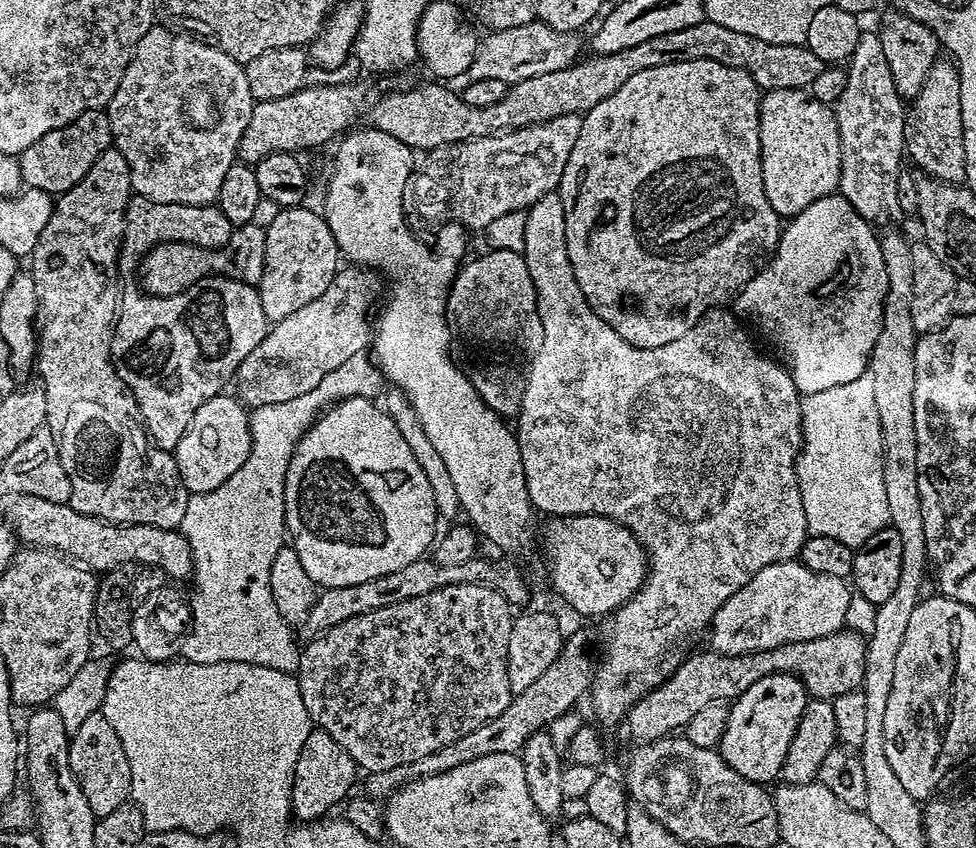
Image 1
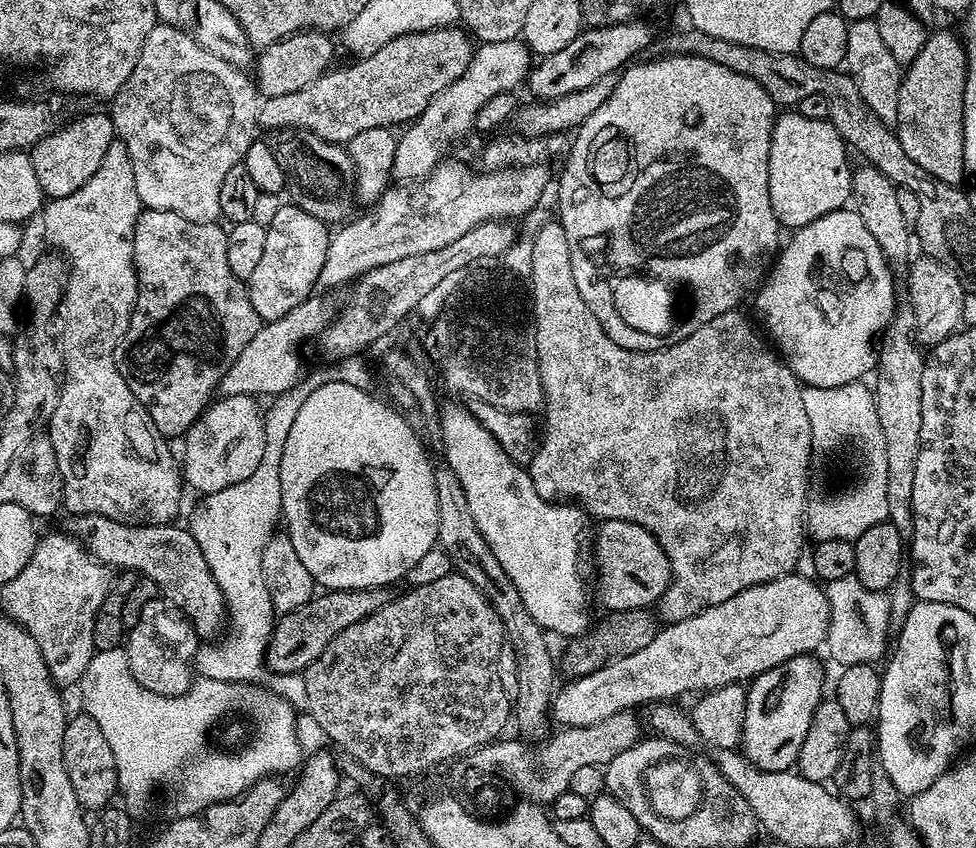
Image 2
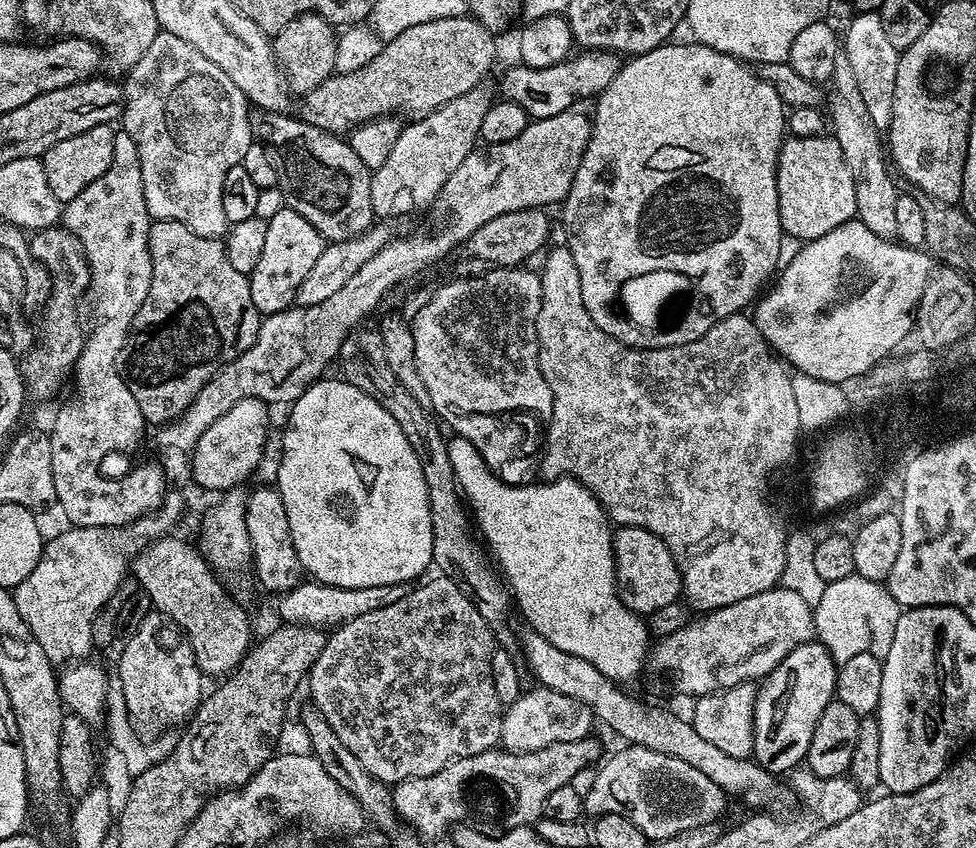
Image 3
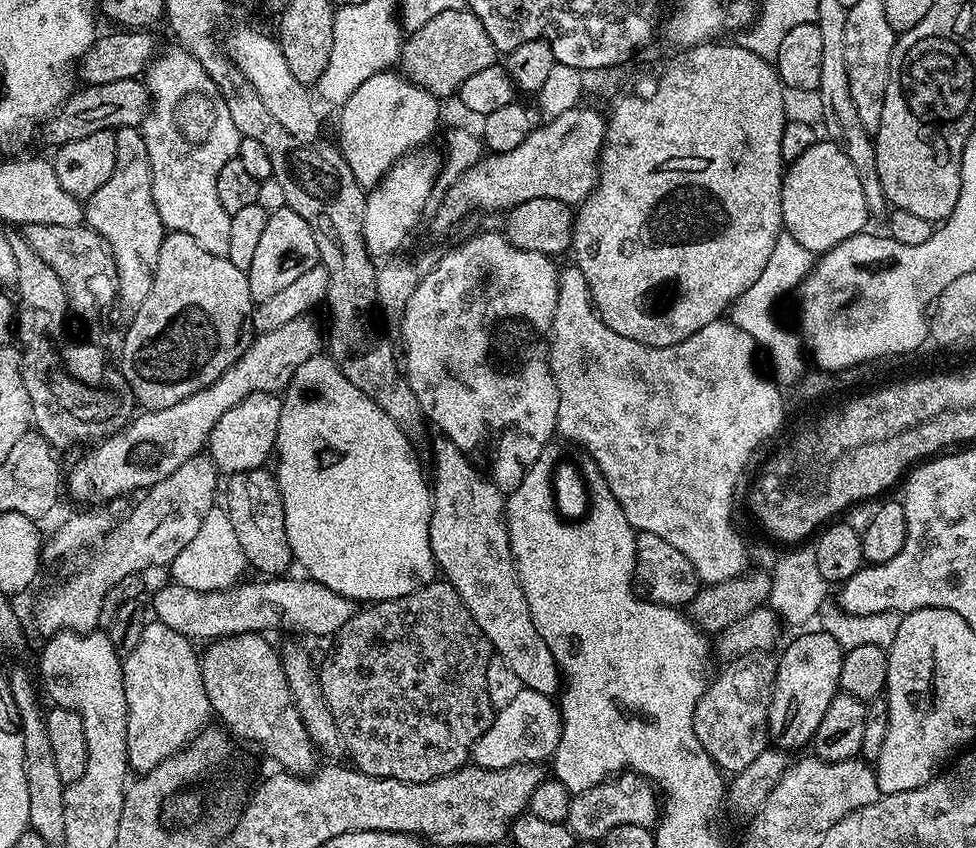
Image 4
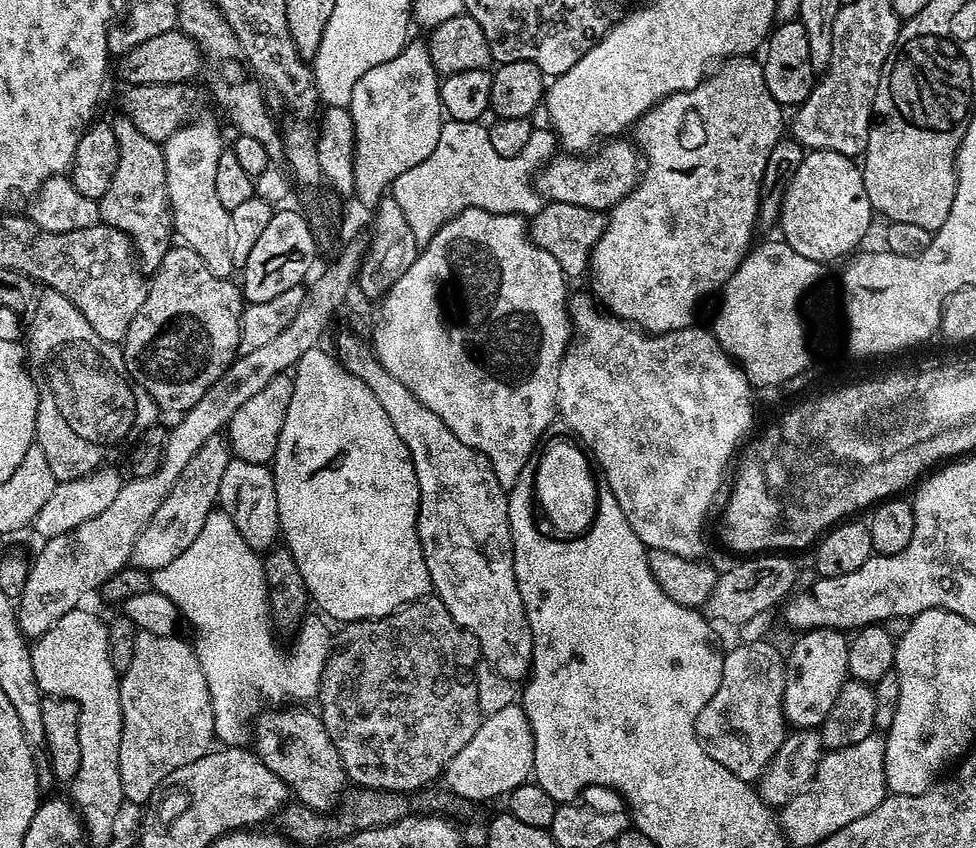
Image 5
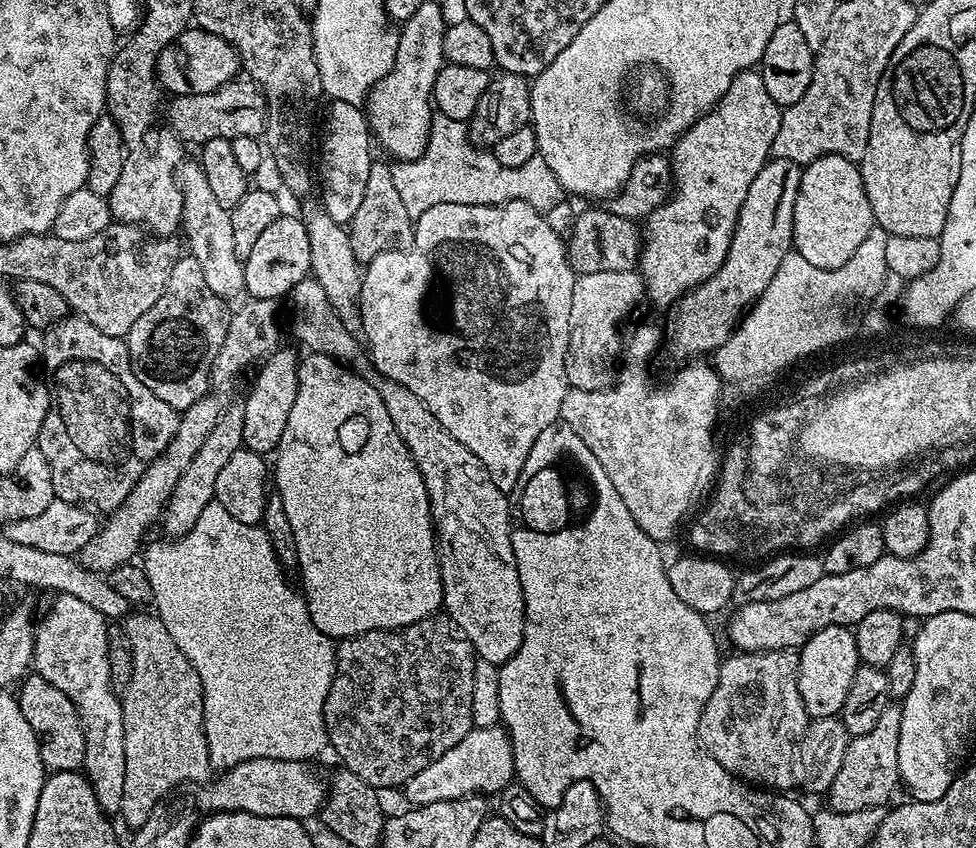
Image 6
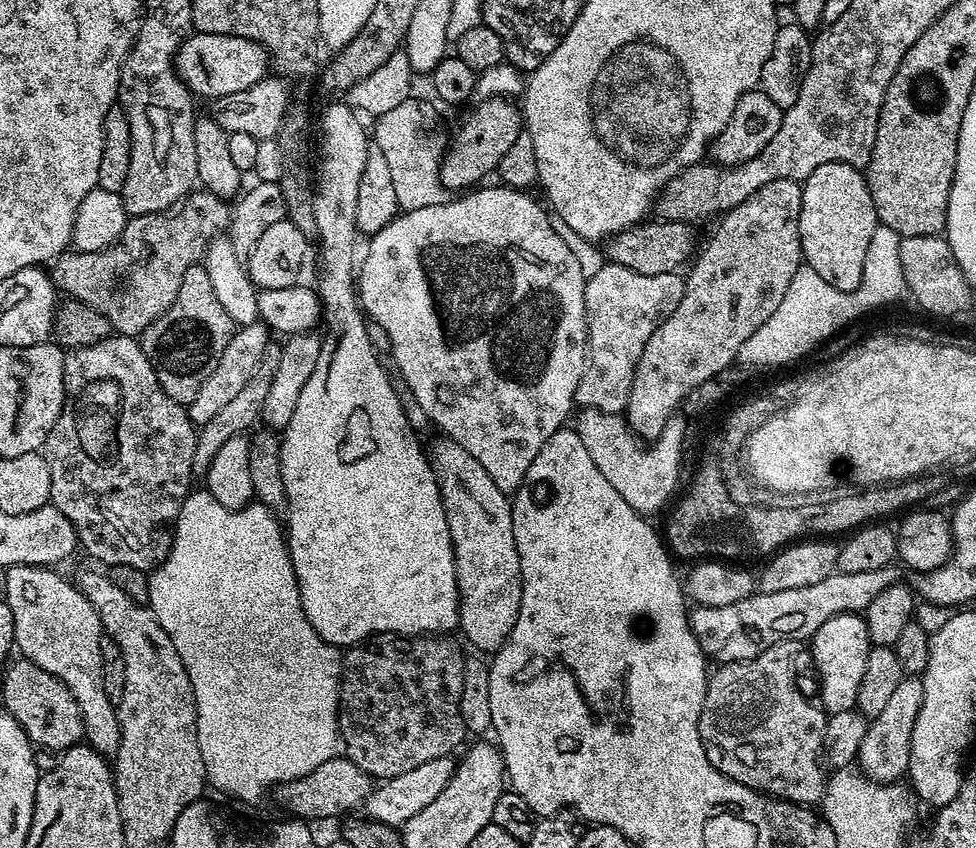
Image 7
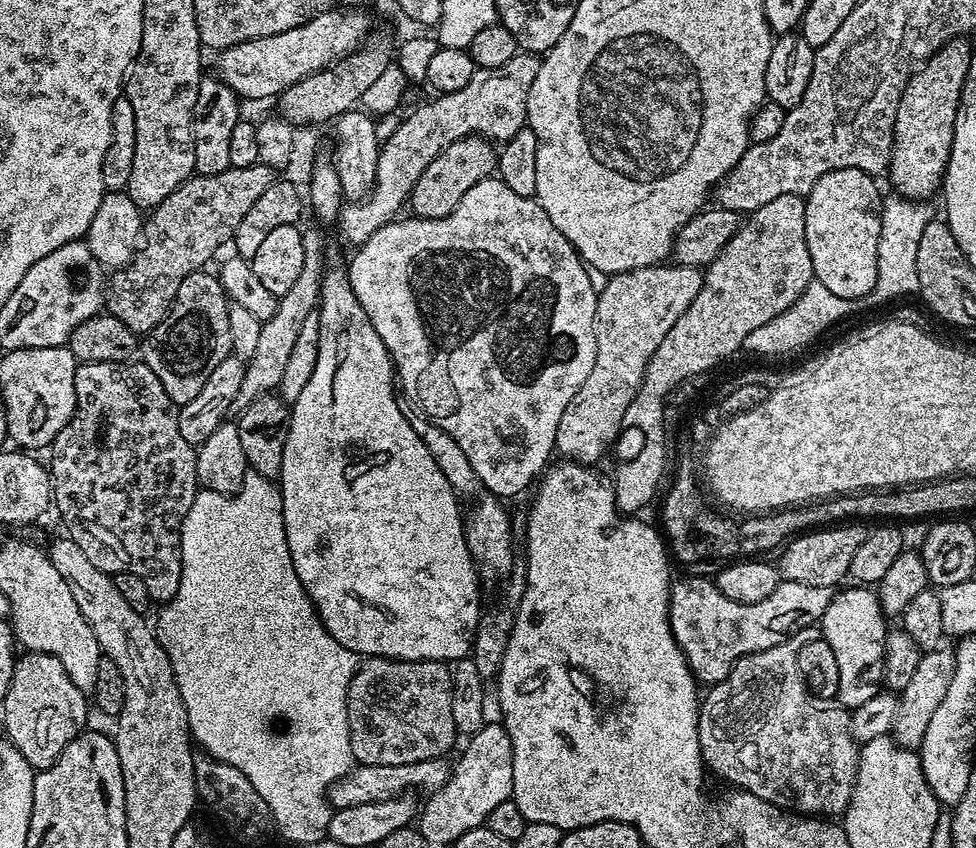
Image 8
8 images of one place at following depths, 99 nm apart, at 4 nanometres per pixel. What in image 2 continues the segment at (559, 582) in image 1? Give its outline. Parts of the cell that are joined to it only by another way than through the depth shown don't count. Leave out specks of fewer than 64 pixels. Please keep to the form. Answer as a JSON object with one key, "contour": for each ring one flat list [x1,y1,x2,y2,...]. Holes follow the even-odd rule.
{"contour":[[606,520,599,525,601,528,596,532,596,588,594,584,594,592,600,595,600,600,605,604,608,612,634,610,635,608,651,609,662,598,662,594,672,585,672,571,670,564,666,558,666,554,662,550,662,546,658,546,658,538,654,538,654,534,650,534,650,530,646,530,642,526,638,526,634,522,626,522,625,520]]}

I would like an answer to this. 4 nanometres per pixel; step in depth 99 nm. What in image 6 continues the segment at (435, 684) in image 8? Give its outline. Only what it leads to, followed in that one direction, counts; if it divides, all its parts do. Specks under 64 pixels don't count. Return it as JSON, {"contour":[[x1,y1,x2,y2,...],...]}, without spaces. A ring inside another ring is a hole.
{"contour":[[447,614,427,616,405,628,379,628,341,639,336,644,336,673,332,676,332,685,324,703,324,722,328,725,328,742,331,751,334,750,340,755,340,760,344,763,341,765,347,771,362,778,362,782,366,782,370,787,377,790,399,789,410,777,418,774,418,770,430,766,430,762,446,754,450,746,458,746,458,742,462,742,462,738,466,738,466,734,472,731,474,725,470,714,470,694,474,694,476,662,477,655,472,649,472,643,465,638,463,630]]}

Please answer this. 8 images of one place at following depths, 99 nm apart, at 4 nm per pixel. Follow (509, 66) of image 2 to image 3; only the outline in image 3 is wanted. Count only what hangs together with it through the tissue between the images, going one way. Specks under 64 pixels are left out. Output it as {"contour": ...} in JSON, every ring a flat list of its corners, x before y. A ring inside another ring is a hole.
{"contour":[[484,86,476,87,466,94,462,94,458,98,451,99,450,102,444,103,434,111,421,115,418,119,411,121,410,125,406,124,398,136,398,140,395,142,394,147,390,150,390,155,386,158,381,167,376,168,372,172,371,180,371,200,373,213,380,218,388,218,384,216,402,216,416,210,420,210,426,207,431,201,432,203,439,197,442,186,445,185,446,178,450,178,450,174,454,172,461,165,462,161,472,153,472,149,477,147,478,137,480,135,480,127,482,126,482,114,486,114,486,110,494,103,493,97,488,97,488,92]]}

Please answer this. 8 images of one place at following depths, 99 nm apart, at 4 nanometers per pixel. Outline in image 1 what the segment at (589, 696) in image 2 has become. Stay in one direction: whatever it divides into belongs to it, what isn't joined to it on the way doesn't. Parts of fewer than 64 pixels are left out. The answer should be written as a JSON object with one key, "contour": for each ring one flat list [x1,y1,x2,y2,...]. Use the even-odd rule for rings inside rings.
{"contour":[[799,559,780,560,777,564,762,566,762,570,758,570,758,574,754,574,754,578,750,578,750,582,738,590,738,594,731,596,718,610,718,614,714,614,710,625,711,651,721,652,724,656,737,656,747,652,774,650,790,642,806,642,829,636,845,627,846,612,853,595,848,580,830,578,830,574,814,574,814,570,801,564]]}

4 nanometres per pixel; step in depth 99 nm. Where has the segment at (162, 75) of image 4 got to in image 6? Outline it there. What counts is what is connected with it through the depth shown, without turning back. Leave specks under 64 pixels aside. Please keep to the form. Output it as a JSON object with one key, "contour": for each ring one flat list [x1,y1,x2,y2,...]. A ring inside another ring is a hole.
{"contour":[[185,162,178,169,180,189,184,199,184,218,182,230,188,234,190,255,202,266,202,278,206,278,206,286,218,294,226,302,232,302,236,295,244,292,244,261,234,255,234,226,232,225,231,211,218,206,214,194,210,191,210,185,206,182,206,174,202,174,202,166,198,162]]}

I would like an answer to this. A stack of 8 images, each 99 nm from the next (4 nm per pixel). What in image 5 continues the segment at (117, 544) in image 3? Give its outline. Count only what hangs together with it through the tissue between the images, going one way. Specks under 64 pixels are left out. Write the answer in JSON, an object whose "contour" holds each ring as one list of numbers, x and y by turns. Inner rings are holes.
{"contour":[[223,435,212,436,202,443,201,449,190,458,148,525,138,534,130,559,135,567,155,570,170,566,170,562,174,562,174,558,178,558,178,554,182,554,182,550,198,538,206,518,217,507,220,499,218,486,222,486,222,470,226,470,229,459,230,449]]}

